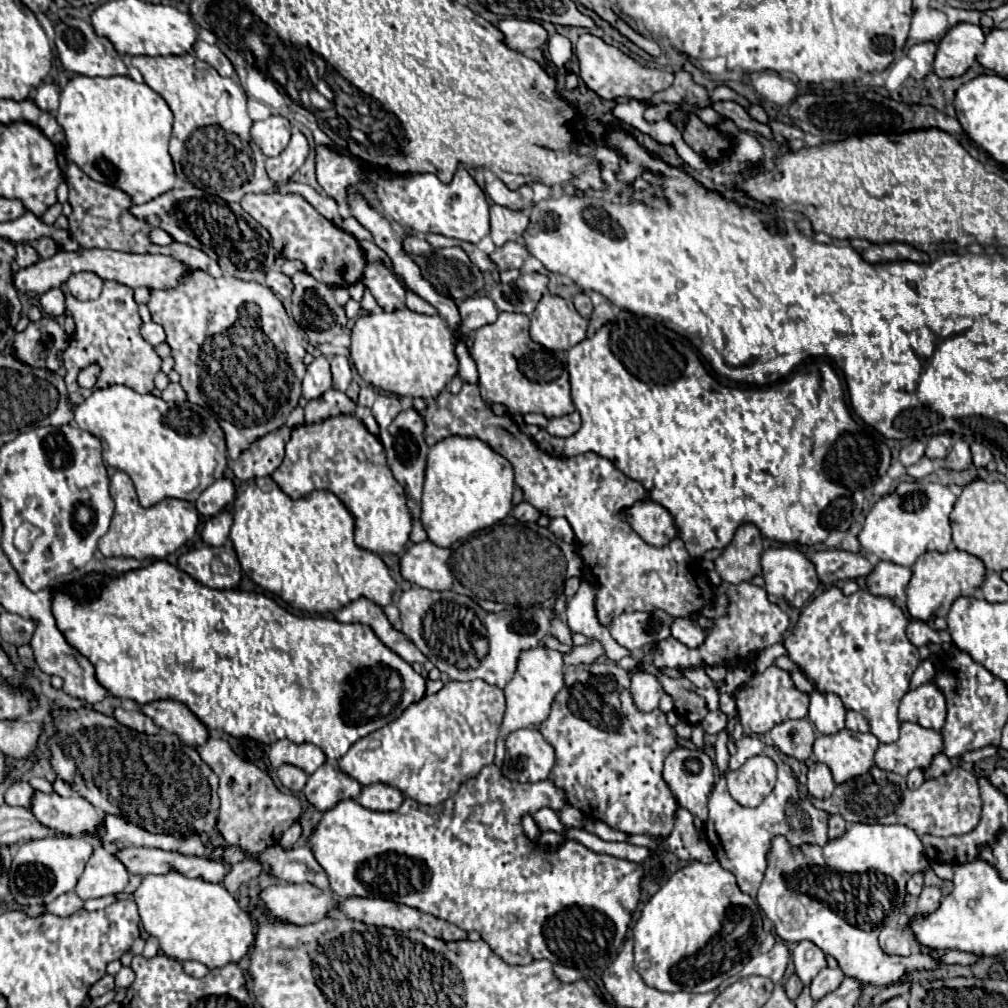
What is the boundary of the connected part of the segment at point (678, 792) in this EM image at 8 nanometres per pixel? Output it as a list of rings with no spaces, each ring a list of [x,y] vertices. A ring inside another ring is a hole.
[[[675,748],[665,758],[663,780],[681,808],[691,810],[697,820],[705,822],[707,798],[715,782],[711,758],[703,750]]]

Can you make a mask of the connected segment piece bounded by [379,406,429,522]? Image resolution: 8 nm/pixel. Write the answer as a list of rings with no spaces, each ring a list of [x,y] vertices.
[[[411,406],[407,410],[403,410],[391,422],[391,426],[379,434],[379,440],[387,454],[387,464],[393,472],[395,480],[403,486],[403,490],[407,494],[407,504],[409,504],[409,510],[411,510],[415,522],[421,516],[421,490],[423,490],[423,482],[425,482],[425,462],[427,462],[427,452],[429,452],[423,432],[425,432],[425,418]]]

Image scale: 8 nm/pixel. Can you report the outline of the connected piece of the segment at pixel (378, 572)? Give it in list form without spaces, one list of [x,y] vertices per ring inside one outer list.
[[[271,476],[253,480],[233,504],[233,526],[231,540],[243,572],[261,588],[277,594],[281,600],[293,608],[305,612],[333,612],[341,606],[365,596],[377,606],[385,608],[391,604],[391,596],[397,588],[395,580],[389,574],[387,564],[373,552],[359,548],[353,540],[355,518],[345,508],[345,504],[329,490],[313,490],[303,498],[289,498]]]

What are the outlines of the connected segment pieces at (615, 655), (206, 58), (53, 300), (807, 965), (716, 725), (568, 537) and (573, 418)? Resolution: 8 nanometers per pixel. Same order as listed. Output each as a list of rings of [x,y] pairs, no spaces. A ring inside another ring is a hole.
[[[587,578],[581,580],[581,588],[577,590],[577,594],[567,600],[565,616],[571,632],[581,632],[587,638],[599,640],[605,646],[607,658],[611,658],[613,662],[619,662],[623,656],[631,654],[629,650],[613,642],[609,630],[597,622],[597,614],[593,610],[593,584]]]
[[[197,42],[197,46],[193,46],[193,52],[203,62],[211,64],[221,76],[233,76],[235,74],[235,68],[233,68],[231,60],[217,46],[211,46],[207,42]]]
[[[61,288],[47,290],[45,294],[39,296],[39,302],[41,302],[41,308],[53,318],[63,316],[63,312],[65,312],[65,296],[63,296]]]
[[[803,940],[793,950],[793,964],[795,964],[797,976],[801,978],[801,982],[805,986],[809,986],[827,962],[825,962],[825,954],[813,942]]]
[[[721,710],[709,712],[709,714],[705,716],[705,720],[701,722],[701,728],[703,728],[707,734],[719,734],[721,730],[727,728],[727,716],[725,716]]]
[[[553,518],[549,524],[549,530],[553,530],[553,534],[557,534],[557,538],[565,538],[565,542],[569,542],[569,544],[573,544],[573,540],[575,540],[573,530],[565,518]]]
[[[573,412],[573,414],[561,416],[561,418],[551,418],[547,432],[553,436],[567,438],[567,436],[573,436],[579,428],[581,428],[581,416],[577,412]]]

